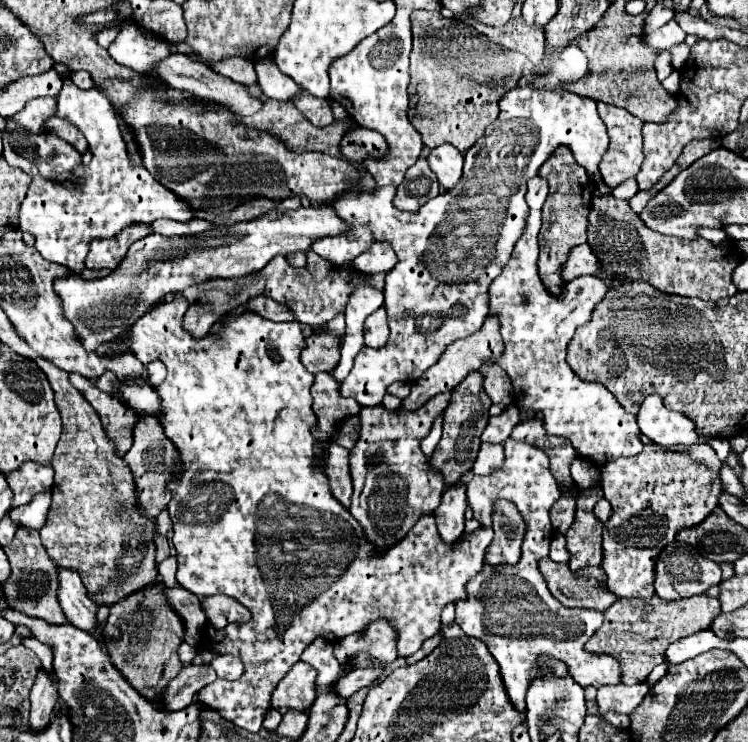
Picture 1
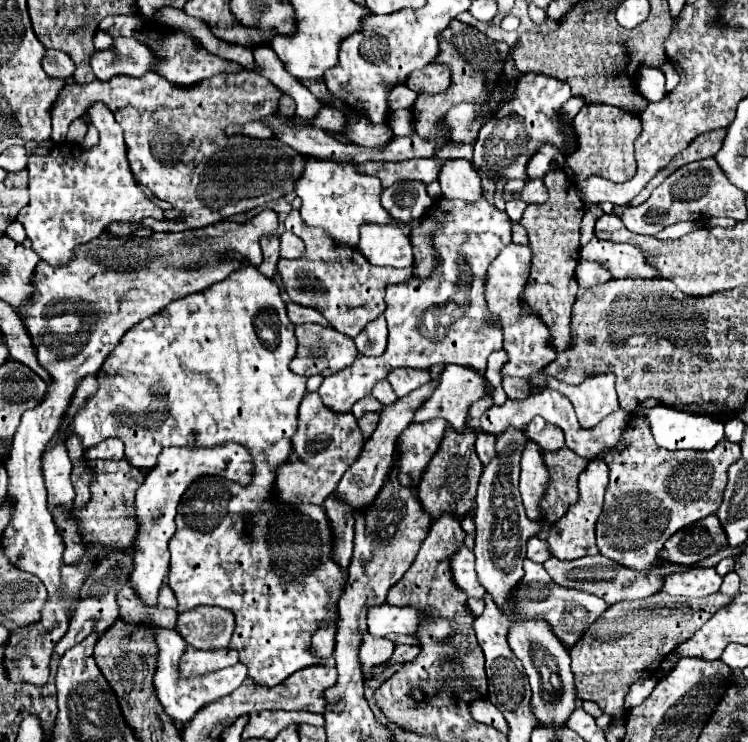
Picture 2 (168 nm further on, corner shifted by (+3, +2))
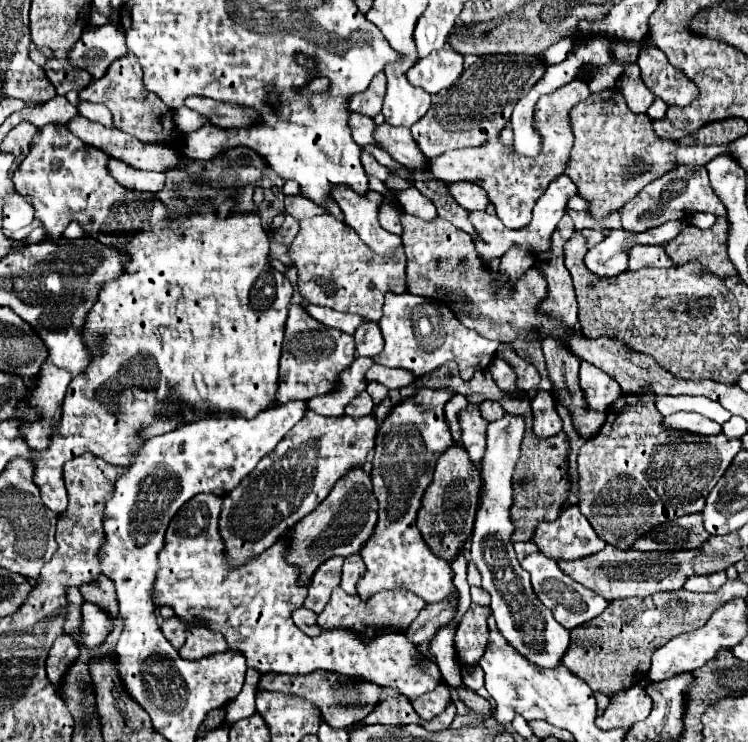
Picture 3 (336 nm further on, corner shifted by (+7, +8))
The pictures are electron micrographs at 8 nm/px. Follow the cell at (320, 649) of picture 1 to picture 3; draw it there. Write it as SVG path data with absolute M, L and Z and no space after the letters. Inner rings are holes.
M296 608L292 612L292 620L294 624L306 634L306 636L318 636L320 634L320 628L316 624L316 614L314 612L308 612L308 608Z

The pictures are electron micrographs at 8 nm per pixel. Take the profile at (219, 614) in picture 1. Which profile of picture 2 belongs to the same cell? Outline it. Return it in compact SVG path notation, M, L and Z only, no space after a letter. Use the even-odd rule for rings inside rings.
M196 606L180 614L180 636L194 648L218 650L226 648L232 636L234 614L220 606Z

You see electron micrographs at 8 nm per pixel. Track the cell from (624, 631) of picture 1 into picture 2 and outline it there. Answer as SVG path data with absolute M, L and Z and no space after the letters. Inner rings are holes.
M656 592L636 602L620 602L606 608L586 634L570 648L572 672L580 700L594 700L604 714L620 716L628 686L650 676L660 662L682 642L686 642L702 624L706 624L718 608L732 602L720 592L704 598L676 598Z

